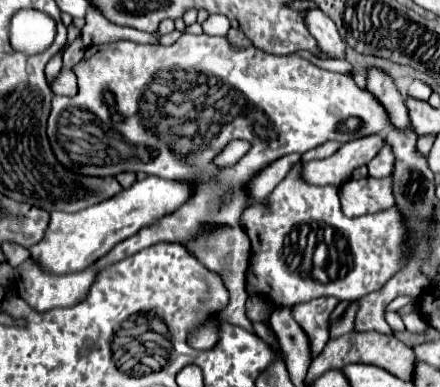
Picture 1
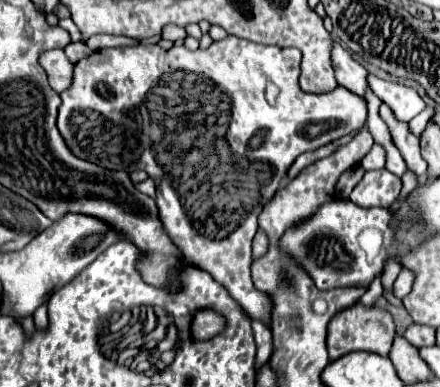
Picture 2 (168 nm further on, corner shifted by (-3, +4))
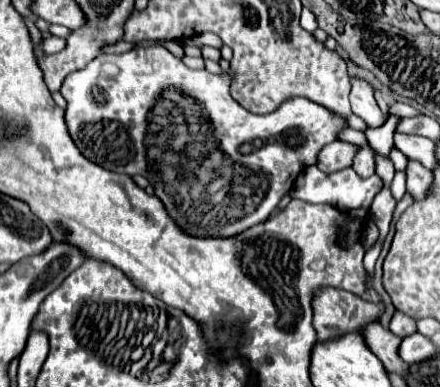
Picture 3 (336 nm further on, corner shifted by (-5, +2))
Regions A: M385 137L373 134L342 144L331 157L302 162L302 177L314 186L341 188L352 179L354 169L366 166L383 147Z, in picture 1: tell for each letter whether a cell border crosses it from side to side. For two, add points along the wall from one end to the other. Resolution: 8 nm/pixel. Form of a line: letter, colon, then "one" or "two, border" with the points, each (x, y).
A: one

